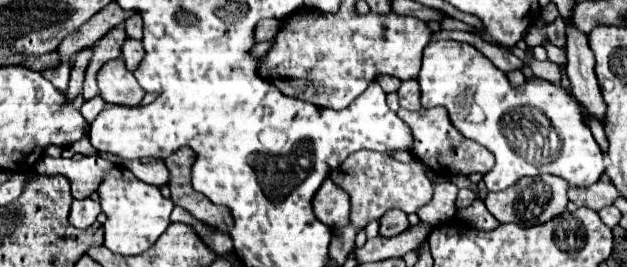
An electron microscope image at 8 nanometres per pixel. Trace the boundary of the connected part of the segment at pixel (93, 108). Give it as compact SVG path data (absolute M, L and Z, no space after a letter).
M93 97L91 101L85 101L85 103L83 103L83 107L81 107L81 115L85 117L87 123L91 123L103 107L105 107L105 101L103 101L101 97Z

